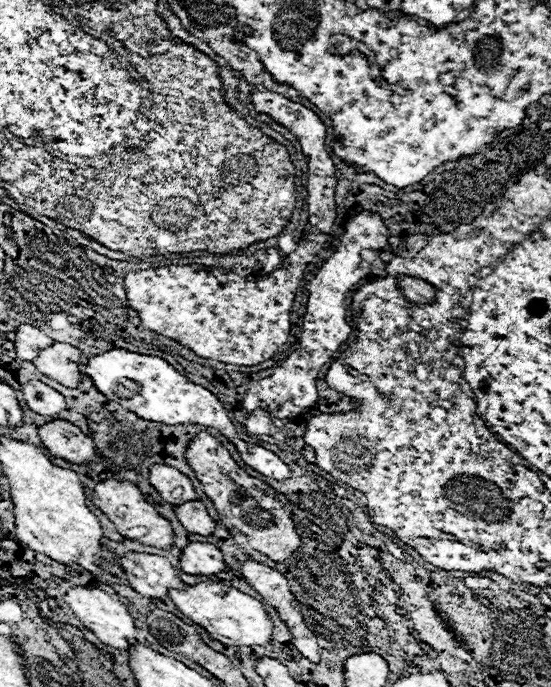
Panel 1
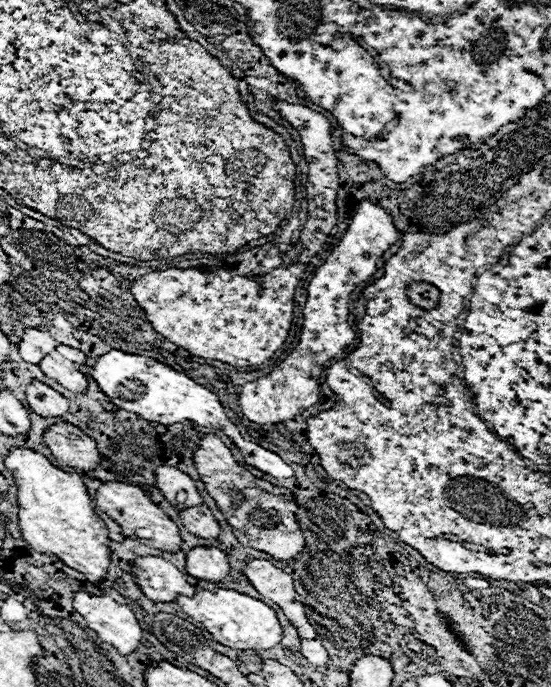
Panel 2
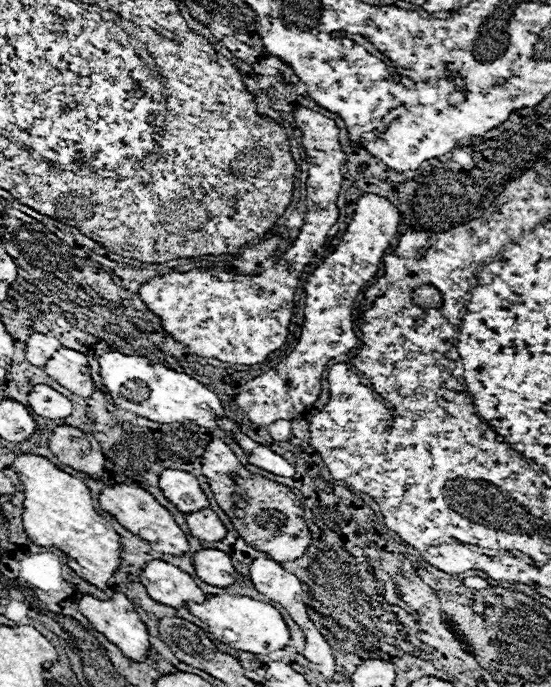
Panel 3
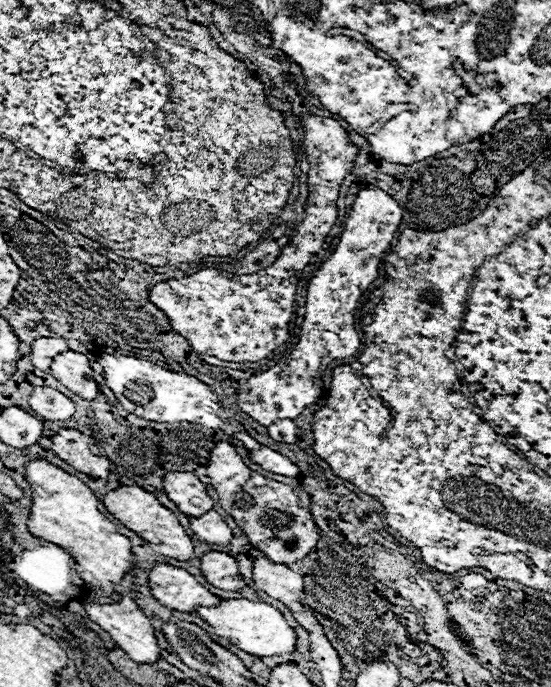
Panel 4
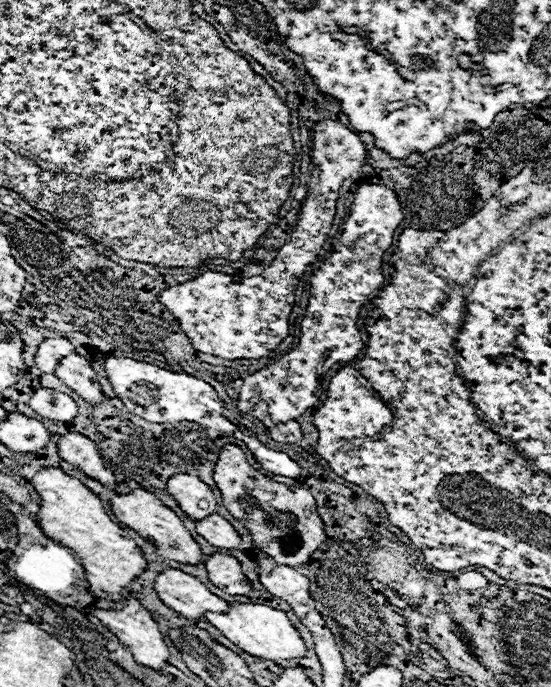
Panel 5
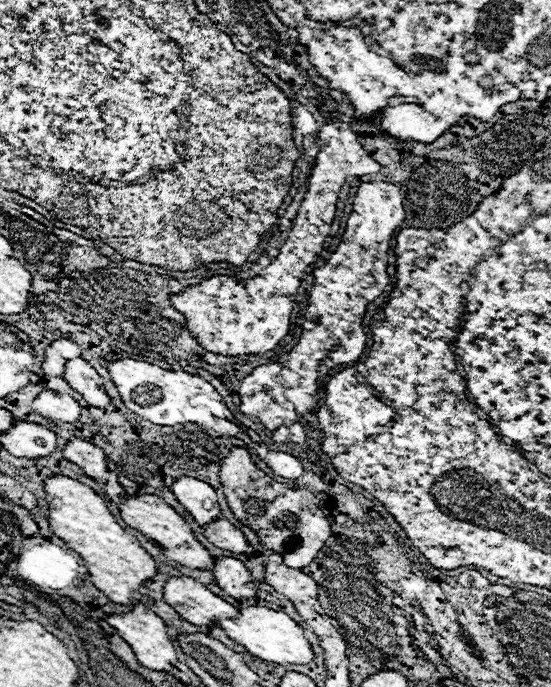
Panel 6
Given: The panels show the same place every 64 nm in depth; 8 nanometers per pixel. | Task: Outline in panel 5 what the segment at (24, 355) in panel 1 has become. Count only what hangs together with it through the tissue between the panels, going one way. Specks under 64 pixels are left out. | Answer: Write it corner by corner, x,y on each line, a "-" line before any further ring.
48,338
38,346
38,354
36,354
36,366
46,374
52,372
56,364
60,362
60,356
68,356
76,352
76,348
70,344
70,340
66,338

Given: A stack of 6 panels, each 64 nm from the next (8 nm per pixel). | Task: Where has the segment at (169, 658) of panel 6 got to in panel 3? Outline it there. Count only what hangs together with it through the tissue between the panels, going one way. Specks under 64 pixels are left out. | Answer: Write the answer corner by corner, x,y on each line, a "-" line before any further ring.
116,592
110,600
98,600
94,596
82,596
80,602
78,602
78,610
90,620
90,624
94,626
94,630
102,632
112,644
116,644
124,656
136,660
136,662
144,662
150,658
150,650
152,650
152,644
150,644
150,636
148,636
148,628
146,624
142,622
140,614
134,610
132,602
122,594
122,592

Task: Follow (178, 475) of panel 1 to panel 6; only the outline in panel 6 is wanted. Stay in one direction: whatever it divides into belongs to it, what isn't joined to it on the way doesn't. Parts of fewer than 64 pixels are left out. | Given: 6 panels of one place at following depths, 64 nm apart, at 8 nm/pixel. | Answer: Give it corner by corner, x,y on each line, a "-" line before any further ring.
182,476
172,484
172,492
200,526
210,524
222,516
216,490
202,480

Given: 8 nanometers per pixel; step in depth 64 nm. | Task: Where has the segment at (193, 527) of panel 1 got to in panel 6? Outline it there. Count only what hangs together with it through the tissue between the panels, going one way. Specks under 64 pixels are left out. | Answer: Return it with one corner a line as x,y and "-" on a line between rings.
218,518
212,524
204,526
202,530
204,530
204,536
216,548
222,548
222,550
228,550
228,552
236,552
236,554
248,552
248,548
250,548
246,536
236,526
232,526
226,518

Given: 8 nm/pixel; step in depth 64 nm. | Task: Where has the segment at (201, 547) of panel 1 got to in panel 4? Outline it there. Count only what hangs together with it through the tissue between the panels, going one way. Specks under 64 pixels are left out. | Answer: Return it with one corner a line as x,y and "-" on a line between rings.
206,552
202,558
202,574
206,576
206,582
210,582
216,588
228,590
228,592
240,592
246,582
244,576
238,570
236,558
224,554
224,552

